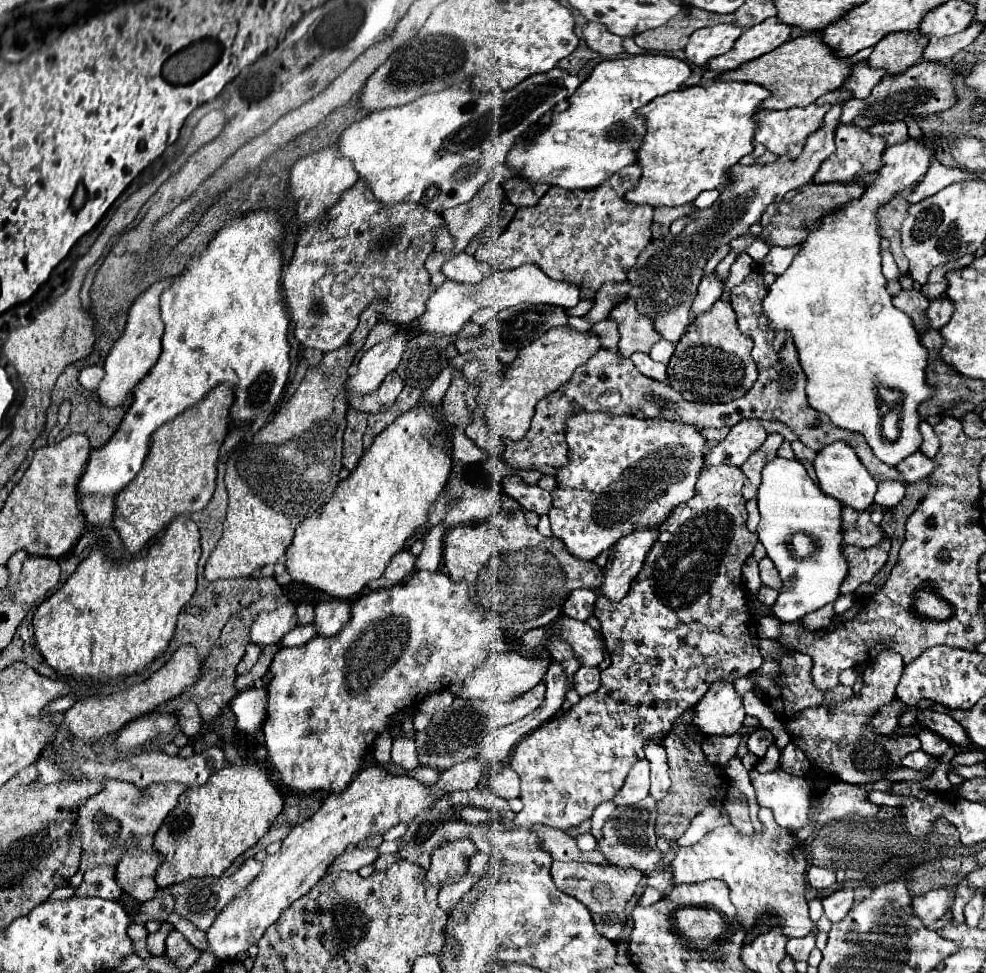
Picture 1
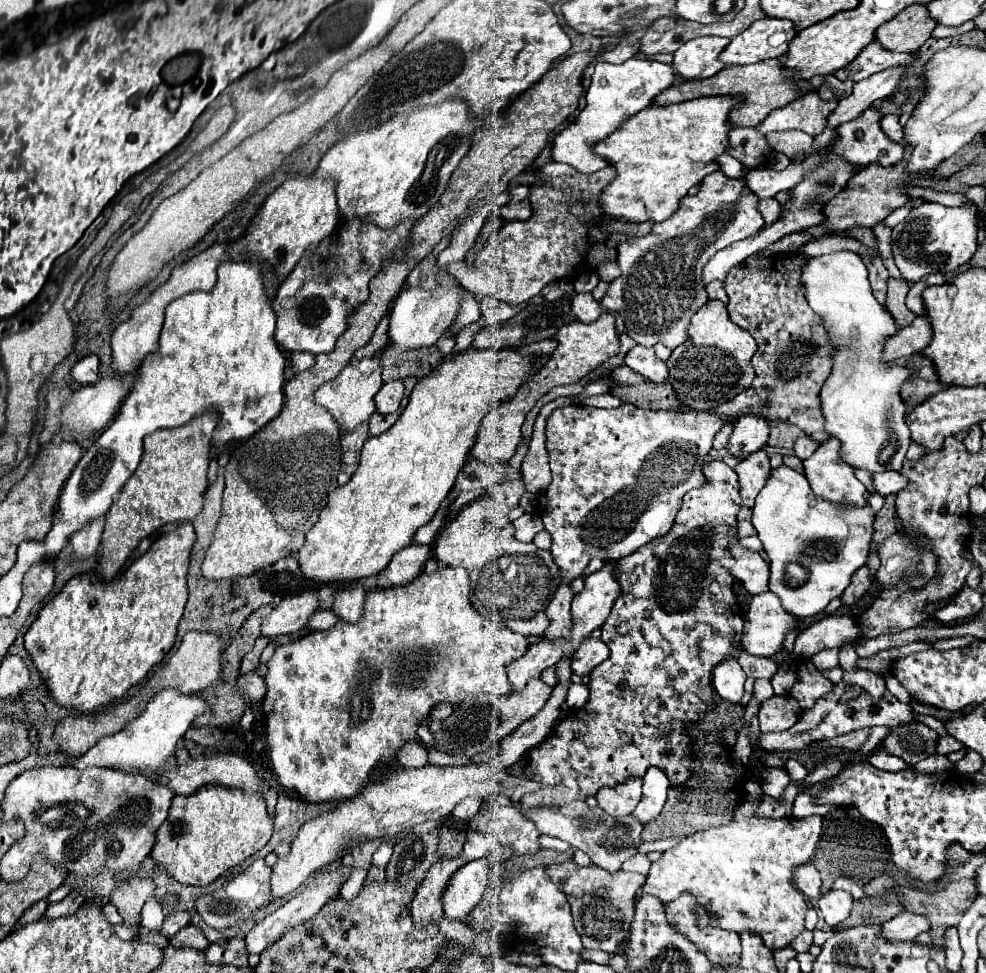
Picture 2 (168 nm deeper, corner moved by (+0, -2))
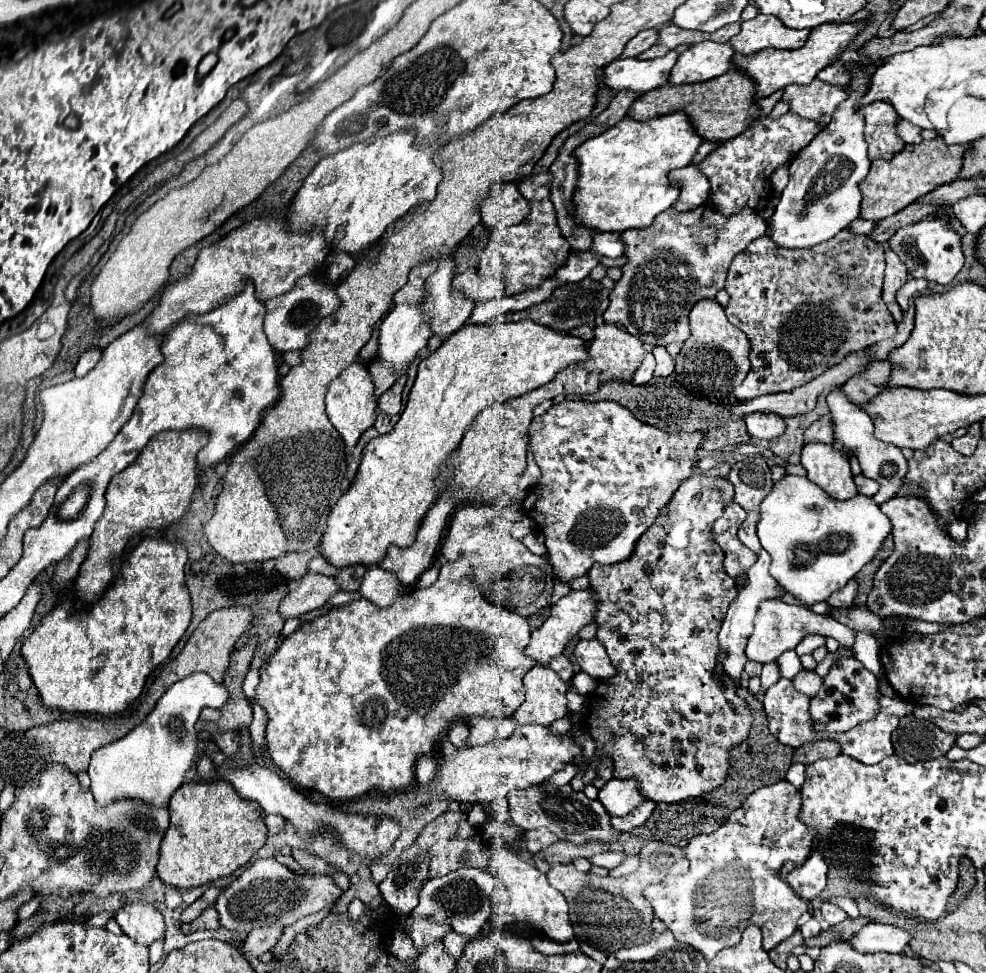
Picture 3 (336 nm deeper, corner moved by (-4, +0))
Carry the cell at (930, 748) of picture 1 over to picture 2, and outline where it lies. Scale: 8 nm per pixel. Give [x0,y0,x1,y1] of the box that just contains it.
[936,736,964,754]

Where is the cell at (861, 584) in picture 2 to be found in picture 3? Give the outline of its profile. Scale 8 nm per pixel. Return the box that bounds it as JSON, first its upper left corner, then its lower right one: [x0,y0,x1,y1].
[828,580,858,608]

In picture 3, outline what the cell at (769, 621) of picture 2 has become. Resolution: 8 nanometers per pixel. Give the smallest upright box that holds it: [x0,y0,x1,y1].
[746,598,856,664]

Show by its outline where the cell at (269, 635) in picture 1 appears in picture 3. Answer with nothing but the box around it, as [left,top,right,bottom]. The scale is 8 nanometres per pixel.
[278,574,340,620]

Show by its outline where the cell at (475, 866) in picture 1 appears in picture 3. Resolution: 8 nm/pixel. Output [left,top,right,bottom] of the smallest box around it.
[412,868,496,938]

